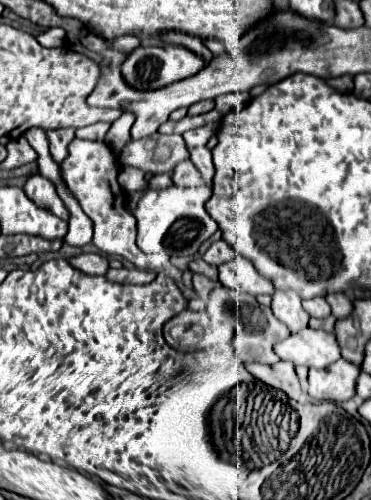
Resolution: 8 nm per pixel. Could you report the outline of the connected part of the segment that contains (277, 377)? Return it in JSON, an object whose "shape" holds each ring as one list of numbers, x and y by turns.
{"shape":[[278,361,276,365,262,365,262,363,246,363,246,369,260,379,262,383,284,391,290,399,300,399,302,397,302,387,294,369,294,363,290,361]]}

